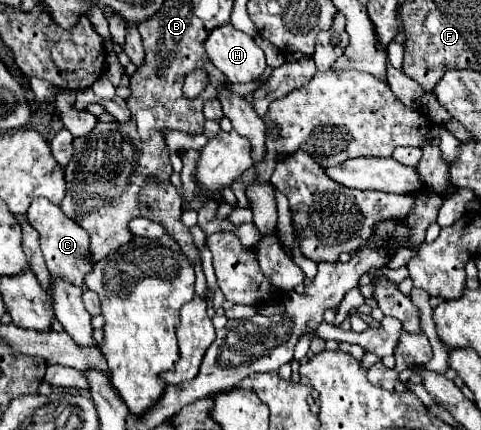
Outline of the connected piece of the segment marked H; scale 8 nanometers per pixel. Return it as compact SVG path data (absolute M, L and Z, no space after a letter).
M232 24L212 30L204 46L212 64L232 84L256 82L266 70L264 52L260 46Z

